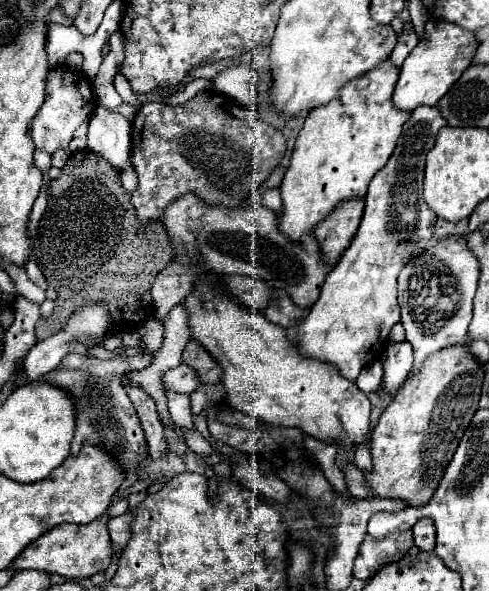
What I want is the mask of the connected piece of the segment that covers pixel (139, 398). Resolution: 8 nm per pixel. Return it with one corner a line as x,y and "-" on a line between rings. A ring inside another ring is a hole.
127,387
127,395
129,395
131,403
135,405
137,416
143,425
147,447
149,447
149,457
151,459
163,457
163,453
167,453
169,447
167,447
167,439
163,433
159,413
155,409
155,401
139,387

